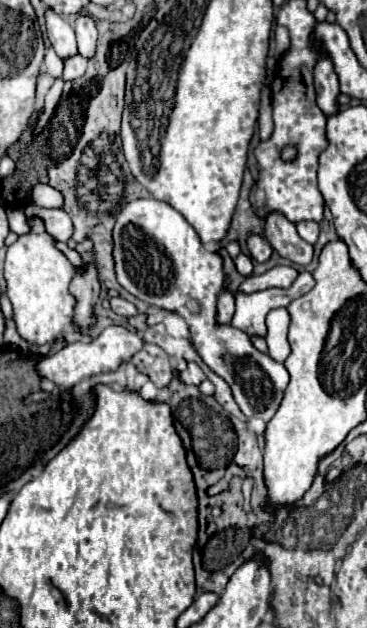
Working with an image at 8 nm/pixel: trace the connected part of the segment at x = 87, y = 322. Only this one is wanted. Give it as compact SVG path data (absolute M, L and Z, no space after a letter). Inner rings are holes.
M85 237L81 243L75 245L75 251L79 253L83 261L83 269L75 269L75 275L69 285L69 293L75 299L75 313L73 313L73 327L77 331L87 331L95 325L93 317L93 305L99 299L101 293L101 281L93 257L93 241Z

